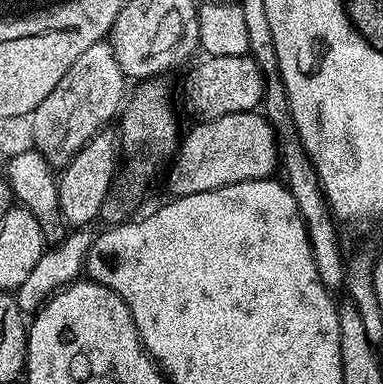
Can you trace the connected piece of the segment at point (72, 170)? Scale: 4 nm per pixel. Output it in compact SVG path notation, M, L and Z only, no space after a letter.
M106 127L96 133L77 154L60 170L57 182L59 207L64 224L69 227L92 226L100 215L100 208L107 199L109 189L114 183L115 174L119 169L117 152L122 152L123 146L116 132Z

